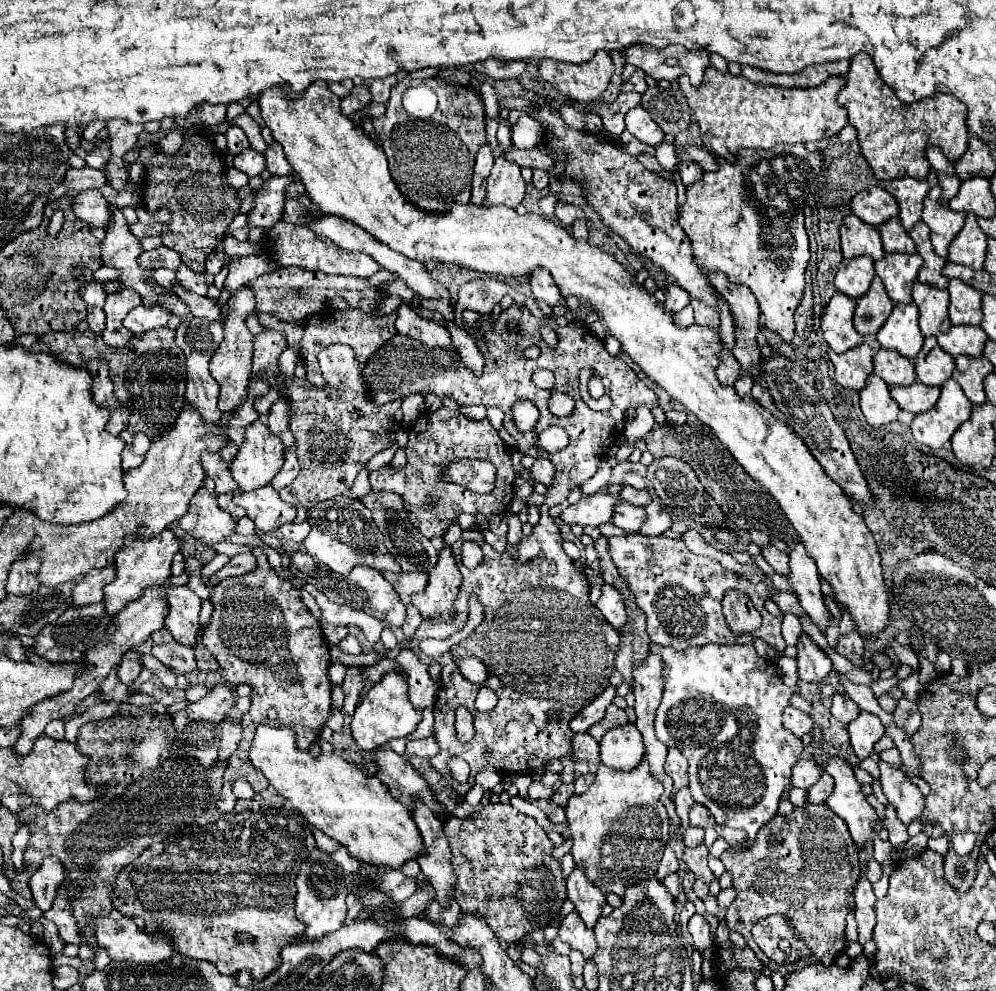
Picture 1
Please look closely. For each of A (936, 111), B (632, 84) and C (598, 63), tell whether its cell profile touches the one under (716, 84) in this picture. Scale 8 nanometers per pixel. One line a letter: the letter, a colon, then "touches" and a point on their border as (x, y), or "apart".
A: touches (841, 105)
B: apart
C: apart

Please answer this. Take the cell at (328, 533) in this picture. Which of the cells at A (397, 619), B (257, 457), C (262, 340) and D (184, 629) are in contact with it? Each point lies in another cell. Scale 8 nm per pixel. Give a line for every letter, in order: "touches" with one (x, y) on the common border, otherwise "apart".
A: touches (354, 567)
B: apart
C: touches (327, 499)
D: apart

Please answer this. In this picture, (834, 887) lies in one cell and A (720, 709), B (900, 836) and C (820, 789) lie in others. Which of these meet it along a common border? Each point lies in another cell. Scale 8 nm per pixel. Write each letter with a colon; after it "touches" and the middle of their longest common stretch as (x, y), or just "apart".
A: touches (766, 822)
B: apart
C: touches (815, 803)

